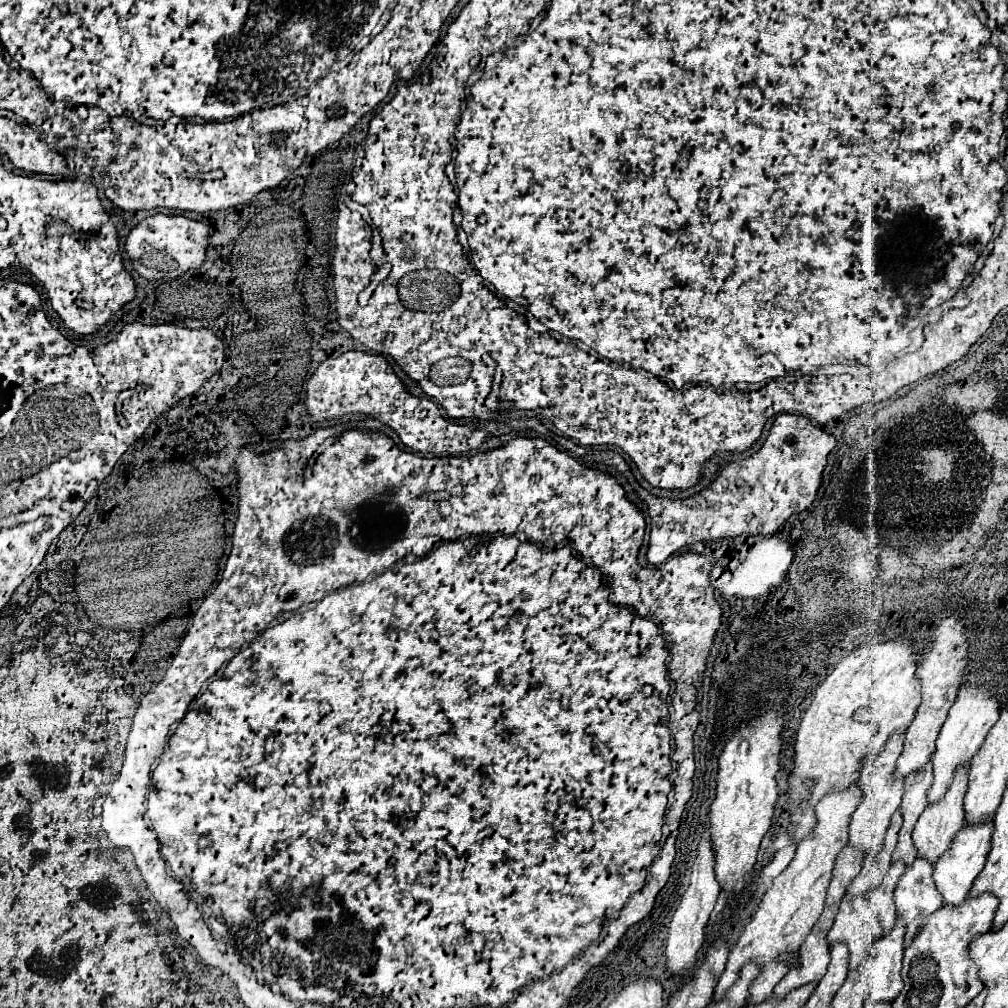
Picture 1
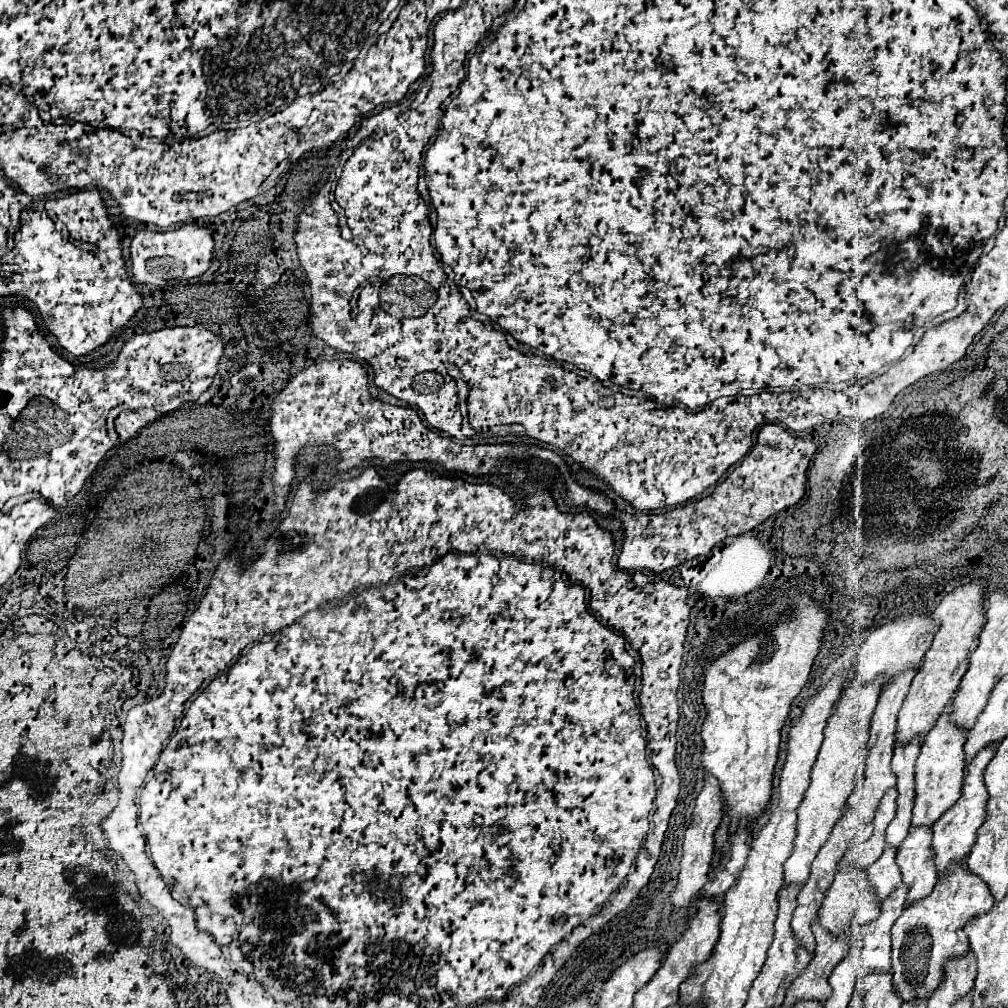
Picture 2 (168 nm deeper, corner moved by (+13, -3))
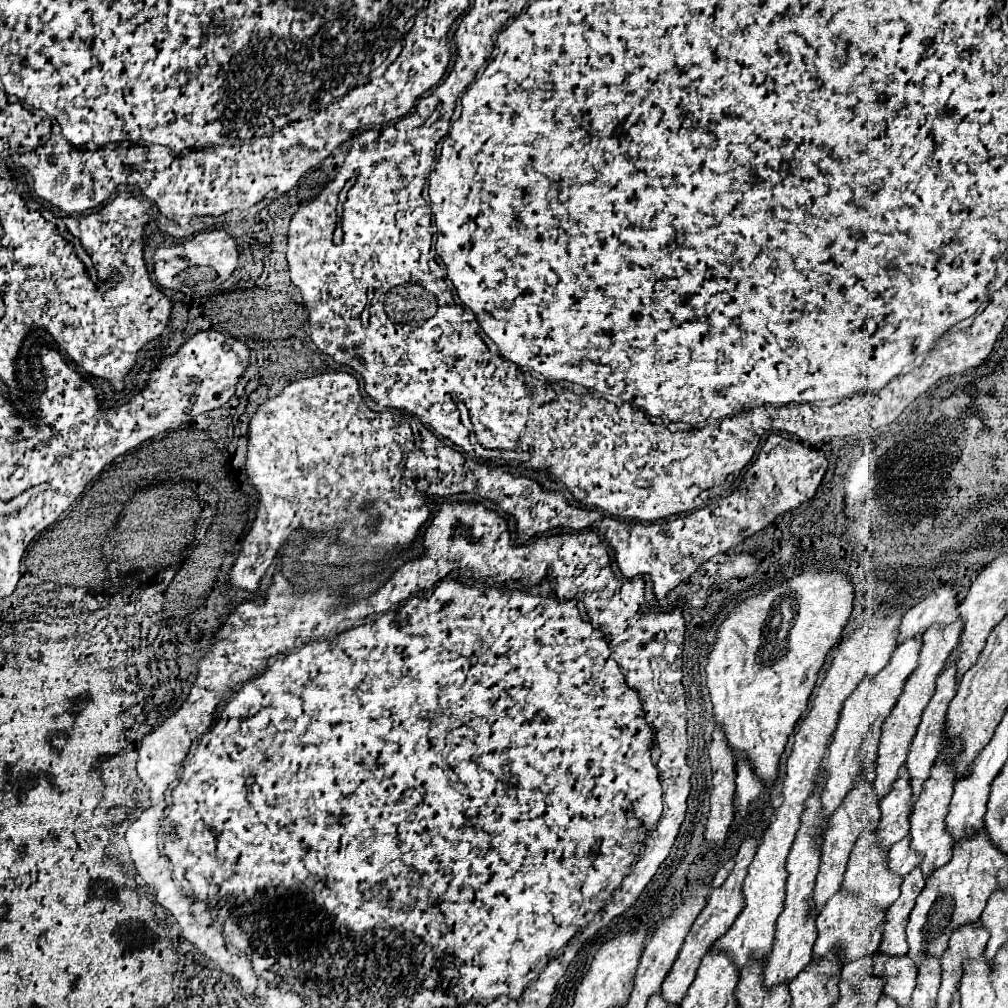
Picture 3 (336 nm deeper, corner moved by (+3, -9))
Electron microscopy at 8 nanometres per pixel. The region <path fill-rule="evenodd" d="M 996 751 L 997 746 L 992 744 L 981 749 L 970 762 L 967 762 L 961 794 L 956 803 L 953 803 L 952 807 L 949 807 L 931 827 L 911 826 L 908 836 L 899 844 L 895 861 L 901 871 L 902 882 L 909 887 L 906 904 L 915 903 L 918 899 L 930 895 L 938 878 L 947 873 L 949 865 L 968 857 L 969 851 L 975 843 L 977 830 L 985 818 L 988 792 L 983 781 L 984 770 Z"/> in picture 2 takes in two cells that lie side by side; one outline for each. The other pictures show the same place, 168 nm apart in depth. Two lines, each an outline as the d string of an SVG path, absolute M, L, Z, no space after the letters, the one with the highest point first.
M992 744L985 749L981 749L970 762L967 762L960 797L956 803L953 803L952 807L949 807L940 819L937 819L936 823L933 823L931 826L933 832L933 859L939 877L943 877L947 873L951 863L965 860L973 847L973 843L975 843L977 830L980 828L980 824L984 822L985 808L988 799L988 792L983 781L984 770L986 770L986 766L990 763L996 751L997 746Z
M920 825L911 826L908 836L899 844L896 850L895 861L902 875L902 882L909 887L906 904L915 903L918 899L930 895L939 875L933 859L932 850L933 832L931 827Z

